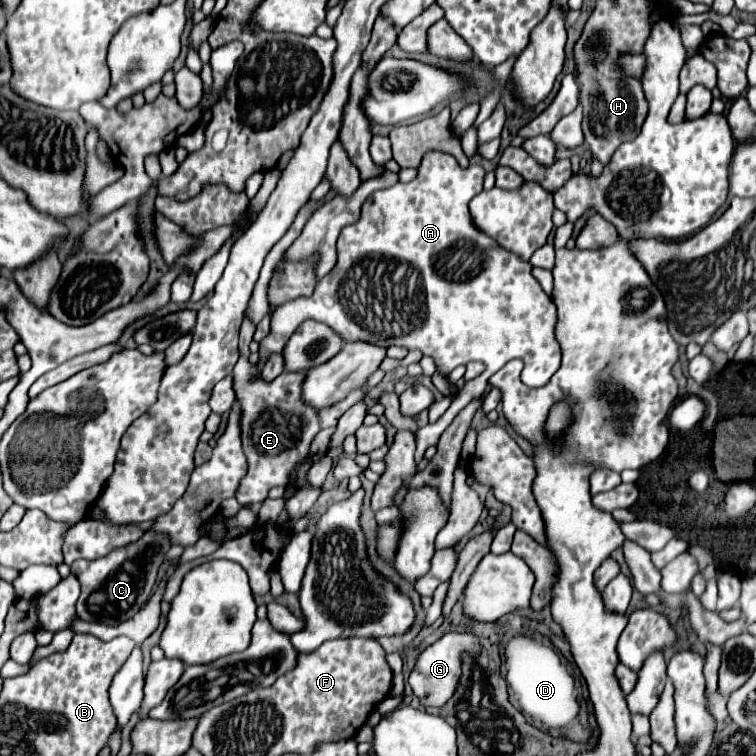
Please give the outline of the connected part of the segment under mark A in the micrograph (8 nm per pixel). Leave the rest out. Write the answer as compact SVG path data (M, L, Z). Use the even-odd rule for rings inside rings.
M430 151L424 155L414 181L396 183L388 189L372 193L362 205L360 219L352 225L342 227L338 237L338 263L322 281L318 281L314 295L280 305L272 313L272 331L262 341L262 357L258 369L262 369L262 363L270 353L282 353L296 327L310 317L314 321L326 323L346 341L360 339L382 347L404 345L410 351L420 349L424 355L430 355L434 359L442 373L450 373L454 367L466 365L470 361L482 361L486 365L484 373L474 377L474 381L466 381L462 393L458 393L446 413L436 423L428 423L416 433L418 463L422 461L424 451L430 445L438 443L440 435L458 415L458 411L466 407L474 397L482 395L486 391L490 375L504 367L510 359L524 361L524 383L528 387L546 385L560 365L560 349L554 337L556 309L552 299L546 297L540 283L532 275L530 263L518 261L518 257L506 253L506 249L502 249L496 241L490 241L490 237L474 229L468 213L468 203L474 193L482 191L482 181L482 167L470 165L462 169L458 161L448 153Z

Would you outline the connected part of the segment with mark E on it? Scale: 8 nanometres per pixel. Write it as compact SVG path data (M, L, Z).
M244 319L242 329L240 329L240 347L238 347L240 359L232 373L236 399L242 407L240 437L242 437L242 449L244 449L246 461L248 461L248 471L242 477L242 481L236 489L236 495L234 495L242 507L262 503L268 497L268 491L272 487L280 487L280 485L286 487L294 469L306 459L306 455L310 451L310 443L316 437L316 433L326 427L336 427L336 423L344 415L344 411L350 405L354 405L358 399L362 399L385 376L385 372L379 369L368 377L366 389L350 391L350 395L346 399L334 403L334 407L314 409L314 407L306 405L302 399L302 383L306 379L306 371L298 371L298 373L284 371L278 379L274 379L270 383L266 383L262 377L256 375L256 365L252 365L248 361L248 355L250 355L248 345L252 341L254 329L256 327L248 319Z

